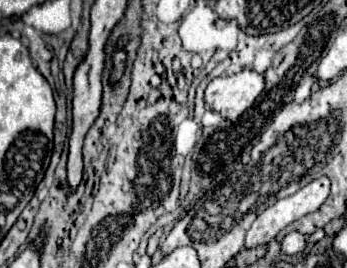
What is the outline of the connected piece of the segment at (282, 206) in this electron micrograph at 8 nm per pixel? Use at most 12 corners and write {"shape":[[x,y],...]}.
{"shape":[[317,177],[267,207],[245,247],[267,245],[289,223],[317,211],[329,179]]}

